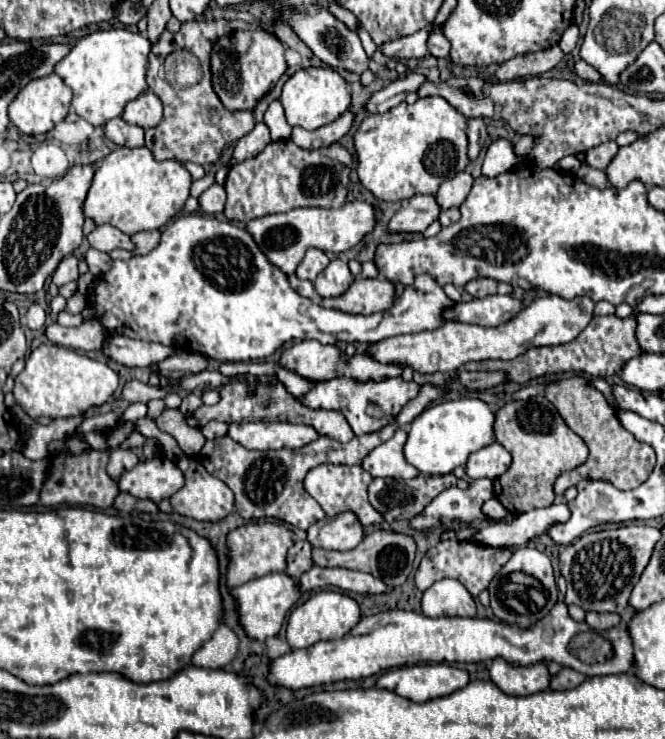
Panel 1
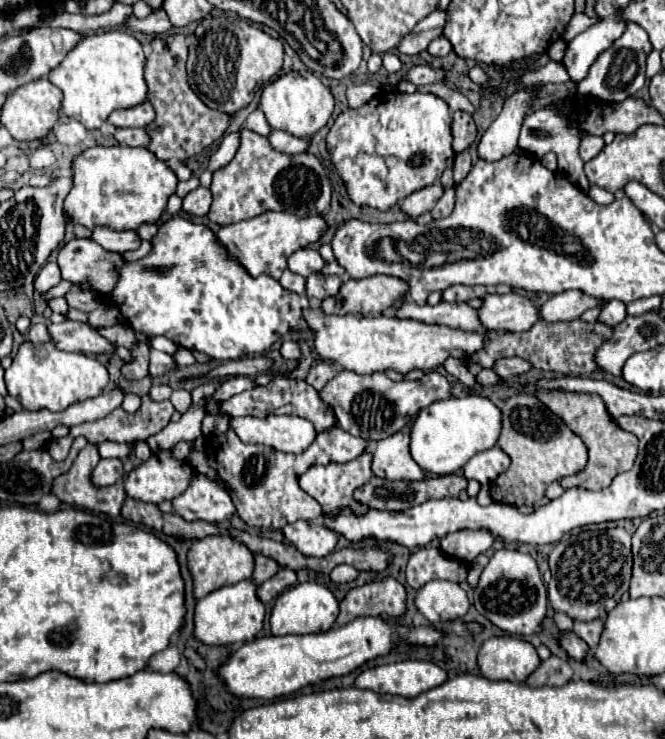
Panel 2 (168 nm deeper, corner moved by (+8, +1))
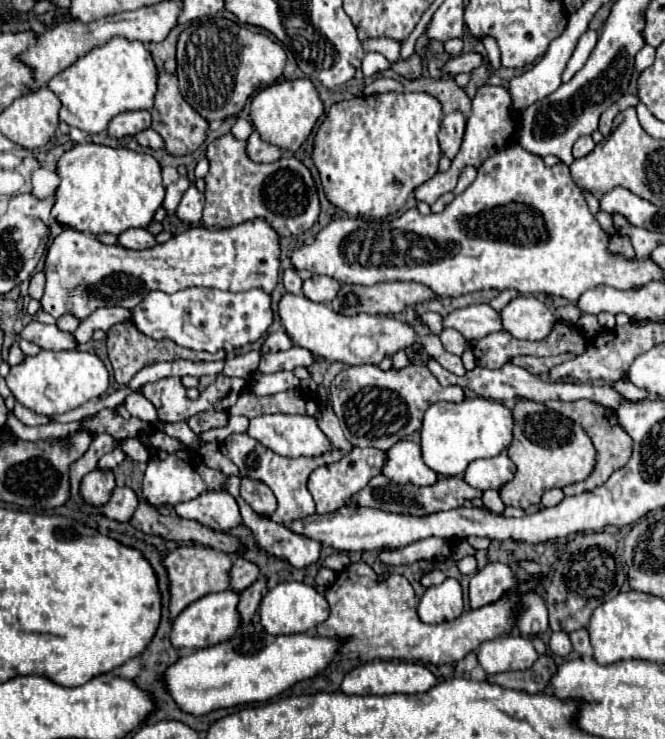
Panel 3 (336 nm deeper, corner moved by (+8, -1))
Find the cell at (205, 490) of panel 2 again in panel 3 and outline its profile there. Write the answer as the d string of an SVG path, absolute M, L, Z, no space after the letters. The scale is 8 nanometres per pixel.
M208 490L190 502L174 506L176 514L186 520L196 520L212 530L228 532L242 524L236 500L224 490Z

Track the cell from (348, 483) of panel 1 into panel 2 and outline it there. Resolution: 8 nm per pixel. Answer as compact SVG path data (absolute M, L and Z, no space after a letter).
M362 452L358 458L354 458L352 462L344 462L344 464L336 464L330 462L326 466L312 466L308 472L304 472L304 476L300 478L300 488L304 492L308 492L312 498L318 500L318 504L322 506L324 514L336 514L342 506L350 506L354 512L366 512L368 506L358 504L354 500L354 490L358 486L364 486L370 478L372 478L372 454L370 452Z

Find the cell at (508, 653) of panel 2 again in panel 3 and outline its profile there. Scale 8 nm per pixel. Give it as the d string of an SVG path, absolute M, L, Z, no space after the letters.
M500 636L480 644L478 662L488 674L500 674L508 670L528 670L538 660L538 654L528 638Z

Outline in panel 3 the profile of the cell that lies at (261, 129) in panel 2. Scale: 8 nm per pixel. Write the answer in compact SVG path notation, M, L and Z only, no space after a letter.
M238 118L238 122L232 126L232 134L238 138L238 140L246 140L248 134L254 132L254 126L252 126L252 120L246 120L246 118Z

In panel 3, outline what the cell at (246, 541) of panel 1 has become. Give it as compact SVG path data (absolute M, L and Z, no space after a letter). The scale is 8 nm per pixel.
M180 546L174 552L168 552L164 558L170 576L170 616L176 618L188 604L198 598L228 590L228 570L232 568L232 560L224 552L216 552L204 546Z

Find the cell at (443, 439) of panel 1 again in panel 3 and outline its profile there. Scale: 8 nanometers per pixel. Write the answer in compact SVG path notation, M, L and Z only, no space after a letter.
M472 398L460 404L436 402L424 414L420 428L422 460L442 476L462 476L466 466L478 458L492 458L512 442L512 412L496 400Z

